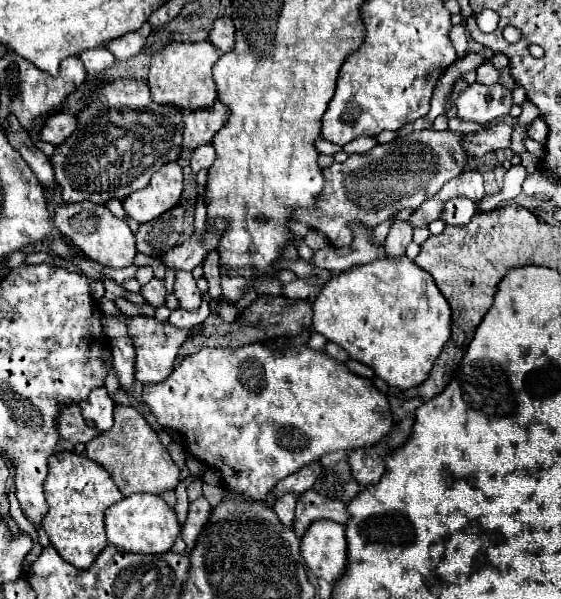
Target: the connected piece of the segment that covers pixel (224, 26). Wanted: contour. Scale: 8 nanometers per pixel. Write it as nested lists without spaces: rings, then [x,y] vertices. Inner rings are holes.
[[[222,17],[216,19],[212,23],[212,29],[208,33],[208,41],[222,53],[228,53],[230,49],[234,49],[234,25],[230,17]]]

